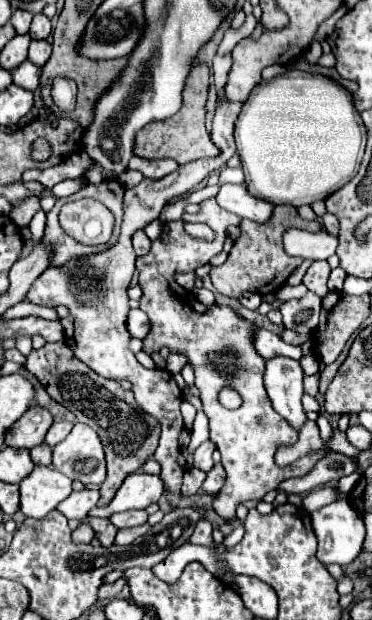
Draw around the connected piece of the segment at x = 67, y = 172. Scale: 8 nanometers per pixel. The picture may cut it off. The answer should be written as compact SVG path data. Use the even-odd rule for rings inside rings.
M74 153L54 167L45 170L37 168L26 170L26 174L22 174L22 182L43 177L43 185L47 185L47 189L51 189L58 182L80 178L80 168L82 168L82 162L80 162L78 154Z

